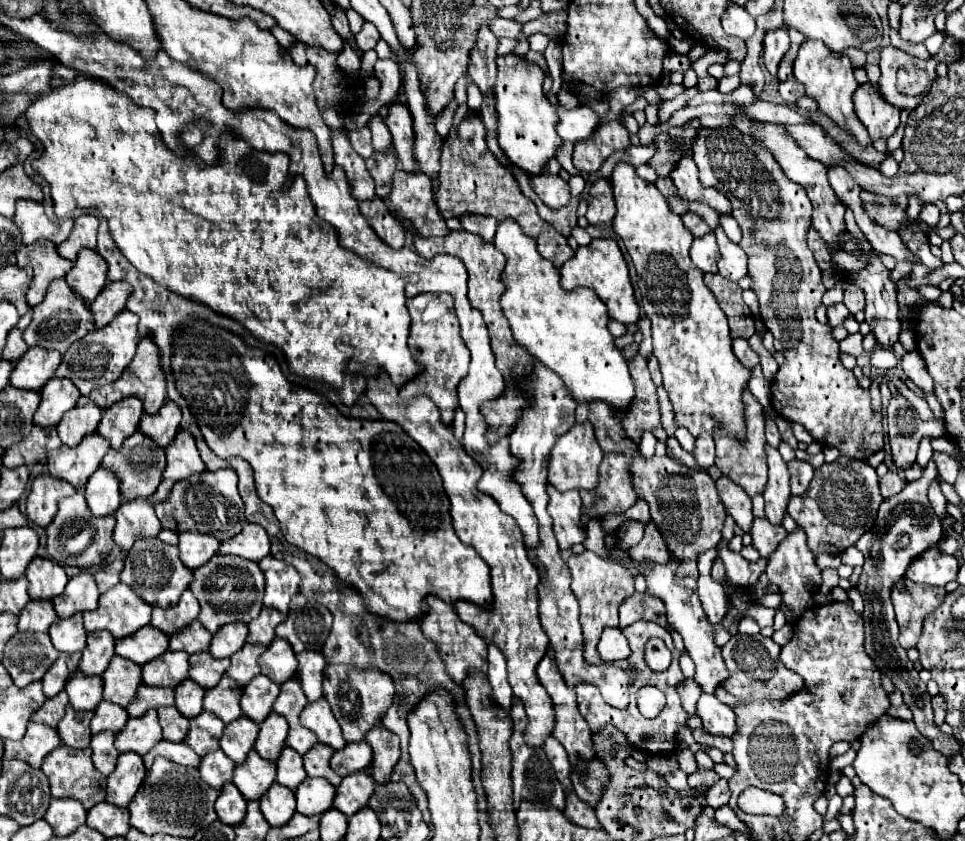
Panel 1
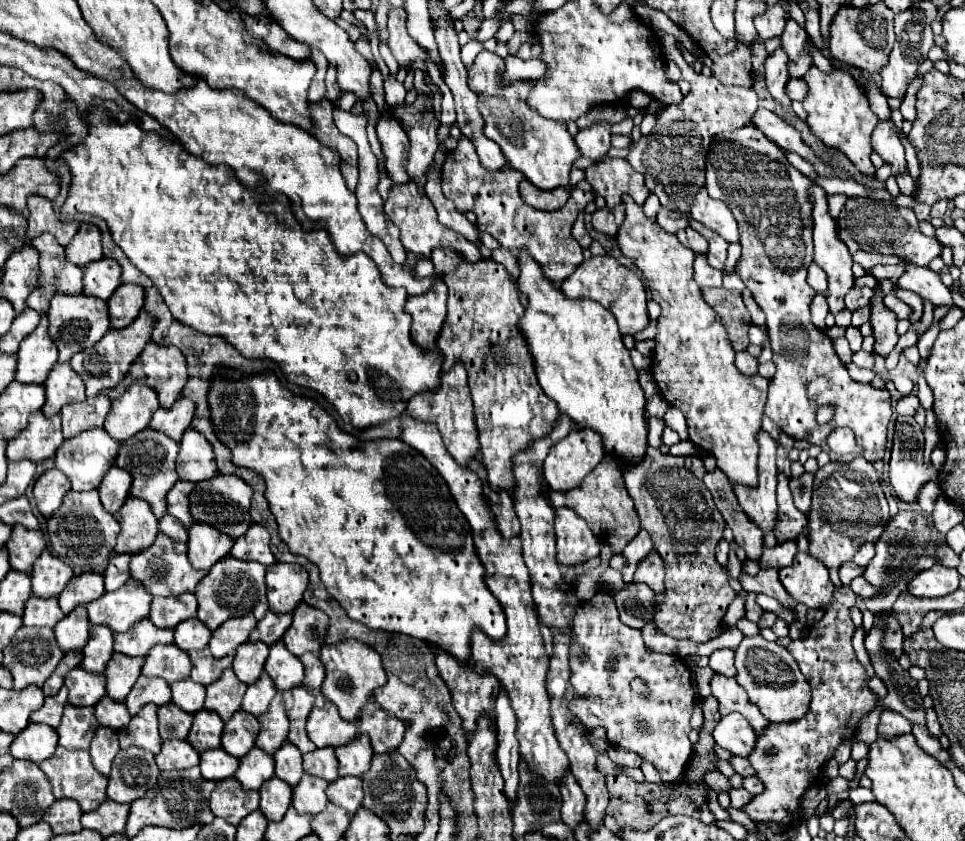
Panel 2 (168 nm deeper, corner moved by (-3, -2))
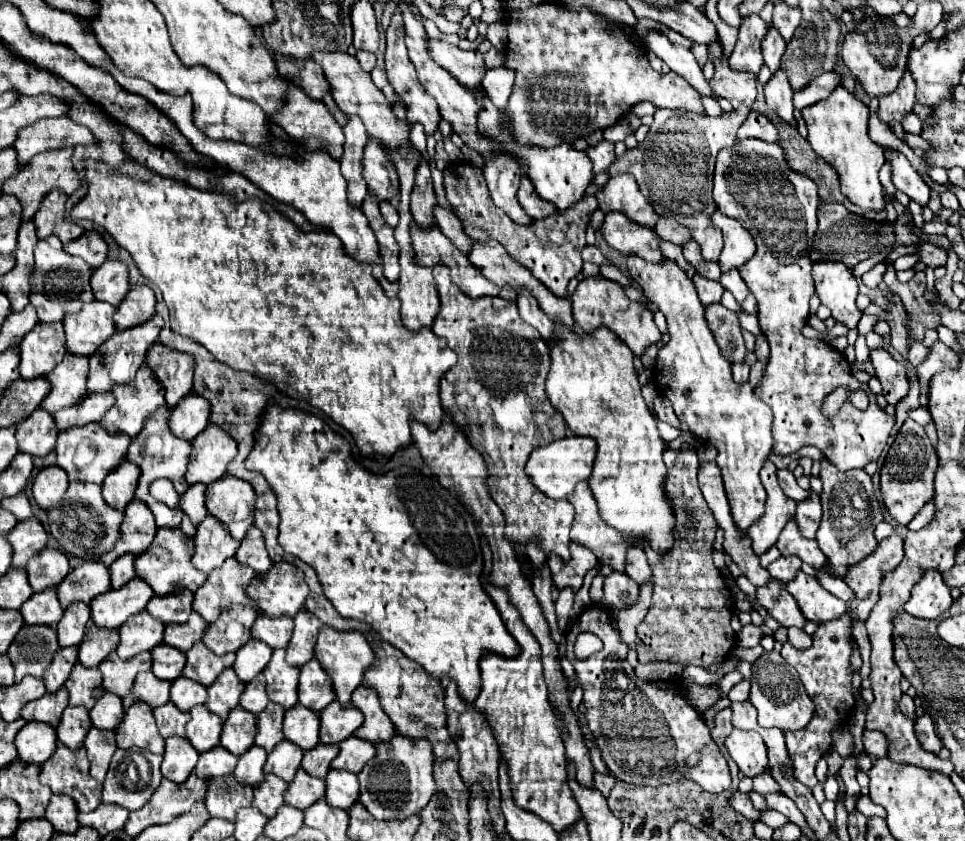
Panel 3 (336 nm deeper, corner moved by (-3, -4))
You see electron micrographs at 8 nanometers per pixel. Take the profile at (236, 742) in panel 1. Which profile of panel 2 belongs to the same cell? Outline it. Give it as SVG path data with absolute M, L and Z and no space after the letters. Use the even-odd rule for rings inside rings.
M238 710L234 712L232 720L224 724L224 732L222 732L222 748L226 752L230 752L236 758L242 758L246 752L250 752L254 748L254 740L260 732L260 724L258 720L244 712Z

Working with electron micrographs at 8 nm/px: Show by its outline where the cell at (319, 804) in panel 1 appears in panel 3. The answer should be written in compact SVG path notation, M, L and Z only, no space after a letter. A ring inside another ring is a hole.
M302 768L296 772L296 778L288 784L288 790L284 794L286 804L298 810L306 810L322 798L324 798L324 780L308 776Z

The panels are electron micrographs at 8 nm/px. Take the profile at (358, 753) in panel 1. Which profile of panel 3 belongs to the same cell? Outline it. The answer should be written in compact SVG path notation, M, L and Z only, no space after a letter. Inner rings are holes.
M356 736L346 738L338 746L340 746L340 754L332 762L332 768L342 768L354 774L358 774L364 768L364 764L376 754L376 748L370 742L364 742Z

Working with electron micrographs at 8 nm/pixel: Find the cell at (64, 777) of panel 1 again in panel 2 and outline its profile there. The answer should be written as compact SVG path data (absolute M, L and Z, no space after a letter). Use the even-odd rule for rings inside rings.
M56 748L54 756L44 760L40 764L42 772L46 774L48 782L52 784L52 794L56 798L72 798L80 804L82 812L90 812L94 808L98 808L104 800L106 800L106 786L108 786L108 778L102 776L100 772L96 772L96 768L92 766L90 754L86 750L66 750L66 748Z

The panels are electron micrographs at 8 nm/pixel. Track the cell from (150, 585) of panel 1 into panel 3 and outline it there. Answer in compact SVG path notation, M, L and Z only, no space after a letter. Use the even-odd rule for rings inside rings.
M158 528L158 534L156 534L152 546L144 554L136 556L136 562L134 562L136 576L140 580L144 580L154 590L156 596L166 596L178 588L188 588L194 592L198 586L204 584L206 574L192 566L192 562L190 562L192 554L194 554L194 542L192 542L192 538L186 538L180 528L176 528L176 530Z

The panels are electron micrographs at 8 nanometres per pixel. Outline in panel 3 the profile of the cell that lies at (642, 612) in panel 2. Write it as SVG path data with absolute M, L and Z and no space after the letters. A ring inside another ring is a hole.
M612 572L604 580L604 600L614 612L628 610L630 604L638 598L638 590L640 586L622 572Z

